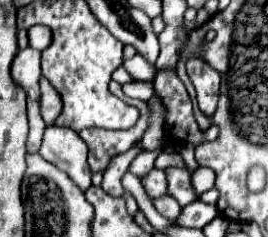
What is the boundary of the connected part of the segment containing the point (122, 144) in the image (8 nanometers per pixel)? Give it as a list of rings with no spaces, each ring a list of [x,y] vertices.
[[[109,81],[109,91],[115,93],[125,103],[137,107],[139,109],[139,121],[131,129],[107,131],[107,129],[93,129],[91,127],[91,129],[83,129],[79,133],[79,137],[89,147],[89,167],[91,167],[93,173],[97,173],[99,169],[105,169],[111,157],[127,151],[137,141],[141,141],[141,137],[143,137],[143,133],[147,129],[147,121],[149,121],[149,107],[147,107],[145,101],[125,97],[123,91],[121,91],[121,85],[117,81]]]

